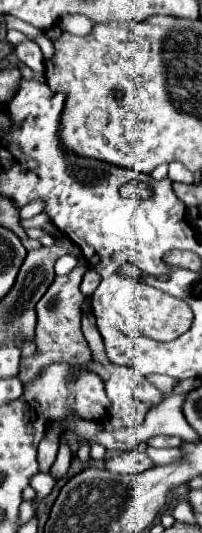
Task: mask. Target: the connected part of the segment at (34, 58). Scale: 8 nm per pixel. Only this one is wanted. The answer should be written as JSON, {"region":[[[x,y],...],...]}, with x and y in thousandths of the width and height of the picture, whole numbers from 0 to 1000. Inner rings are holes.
{"region":[[[139,79],[139,83],[109,83],[109,86],[79,86],[79,105],[139,120],[168,135],[218,135],[218,109],[208,109],[208,98],[178,83]]]}

